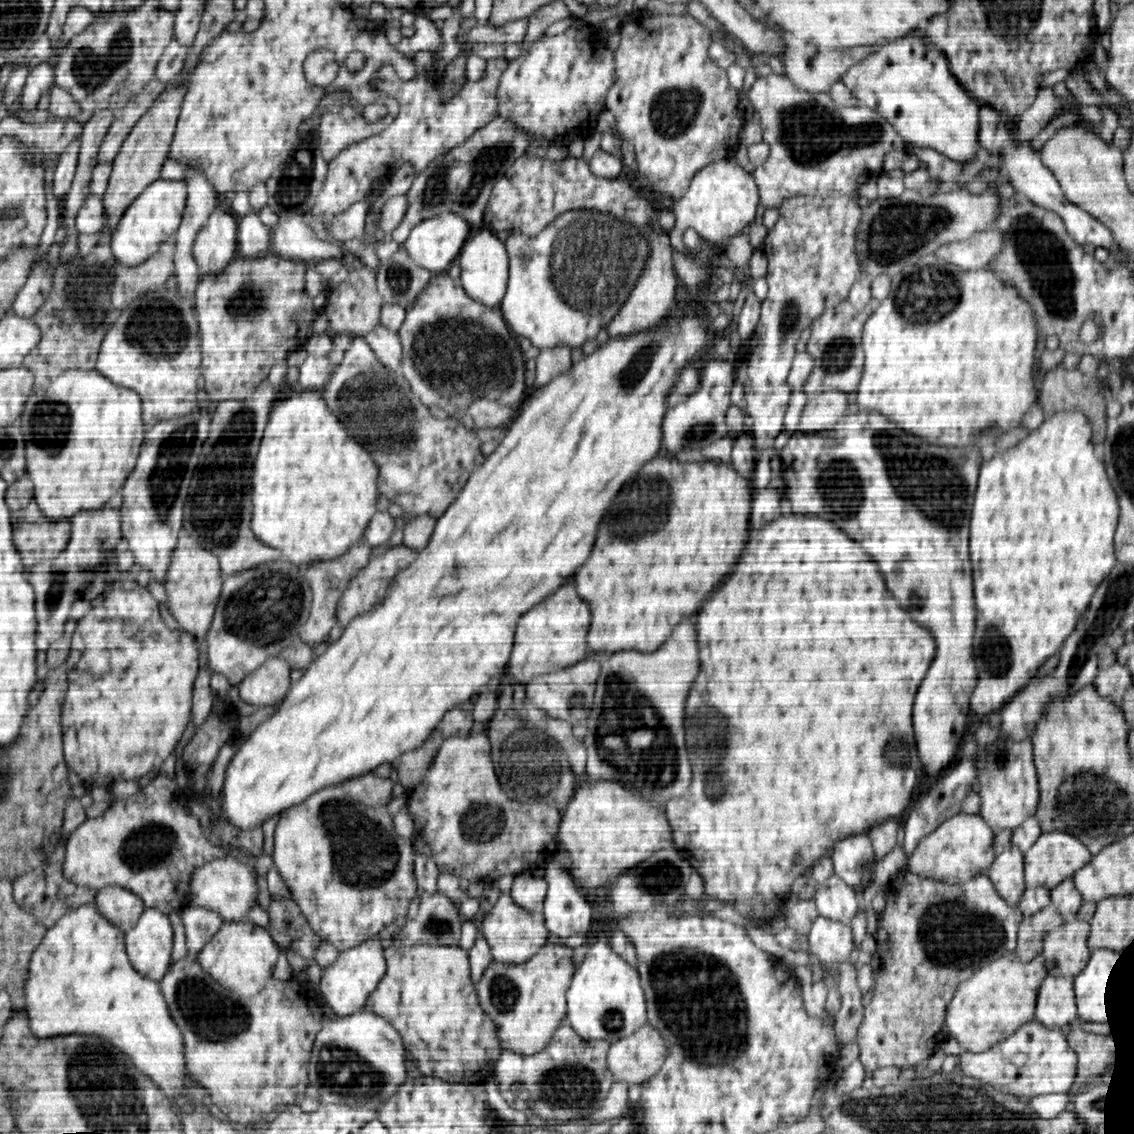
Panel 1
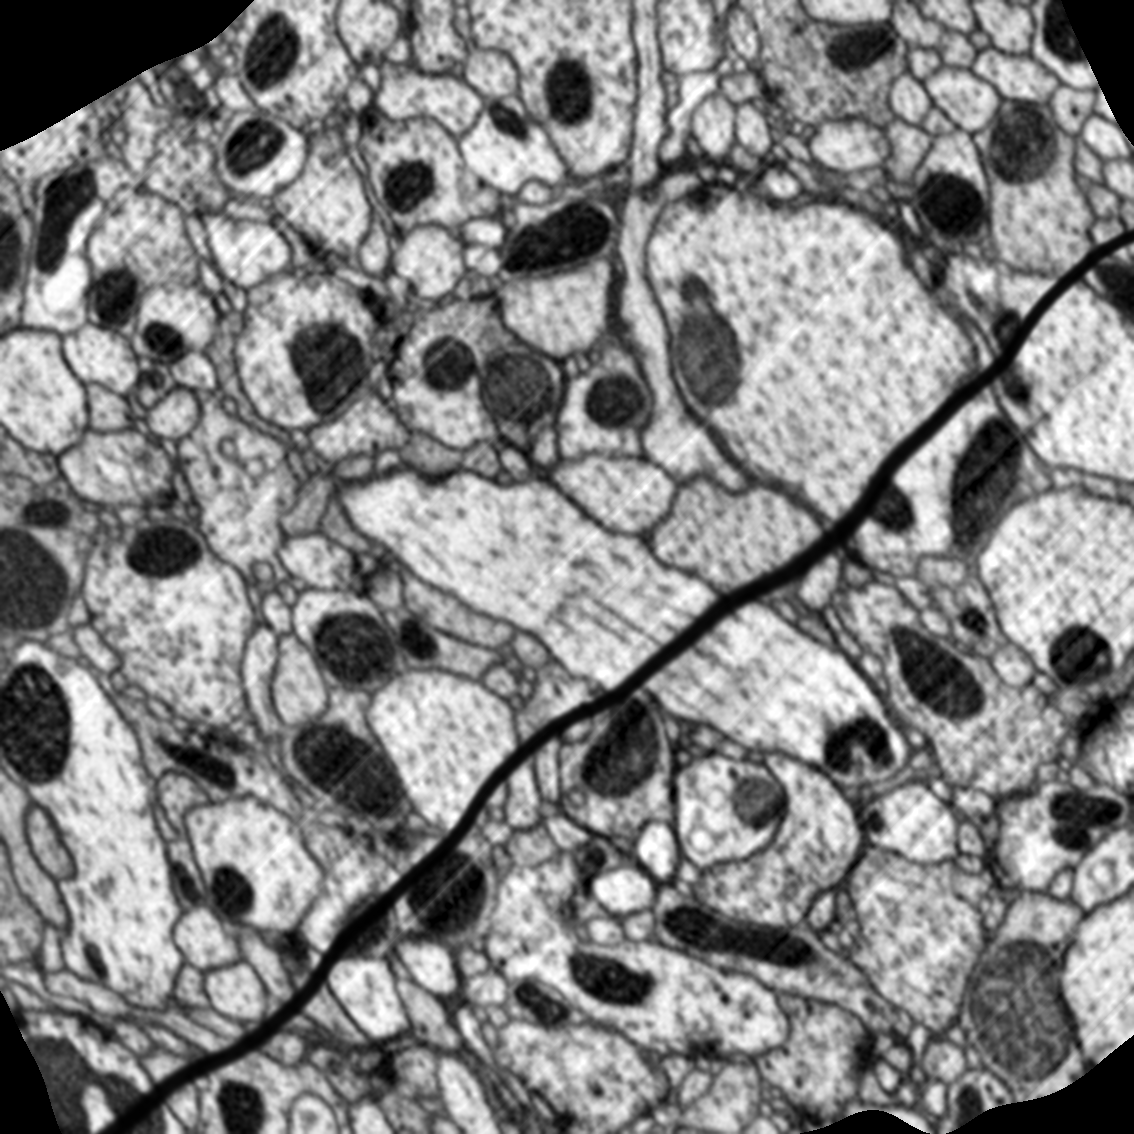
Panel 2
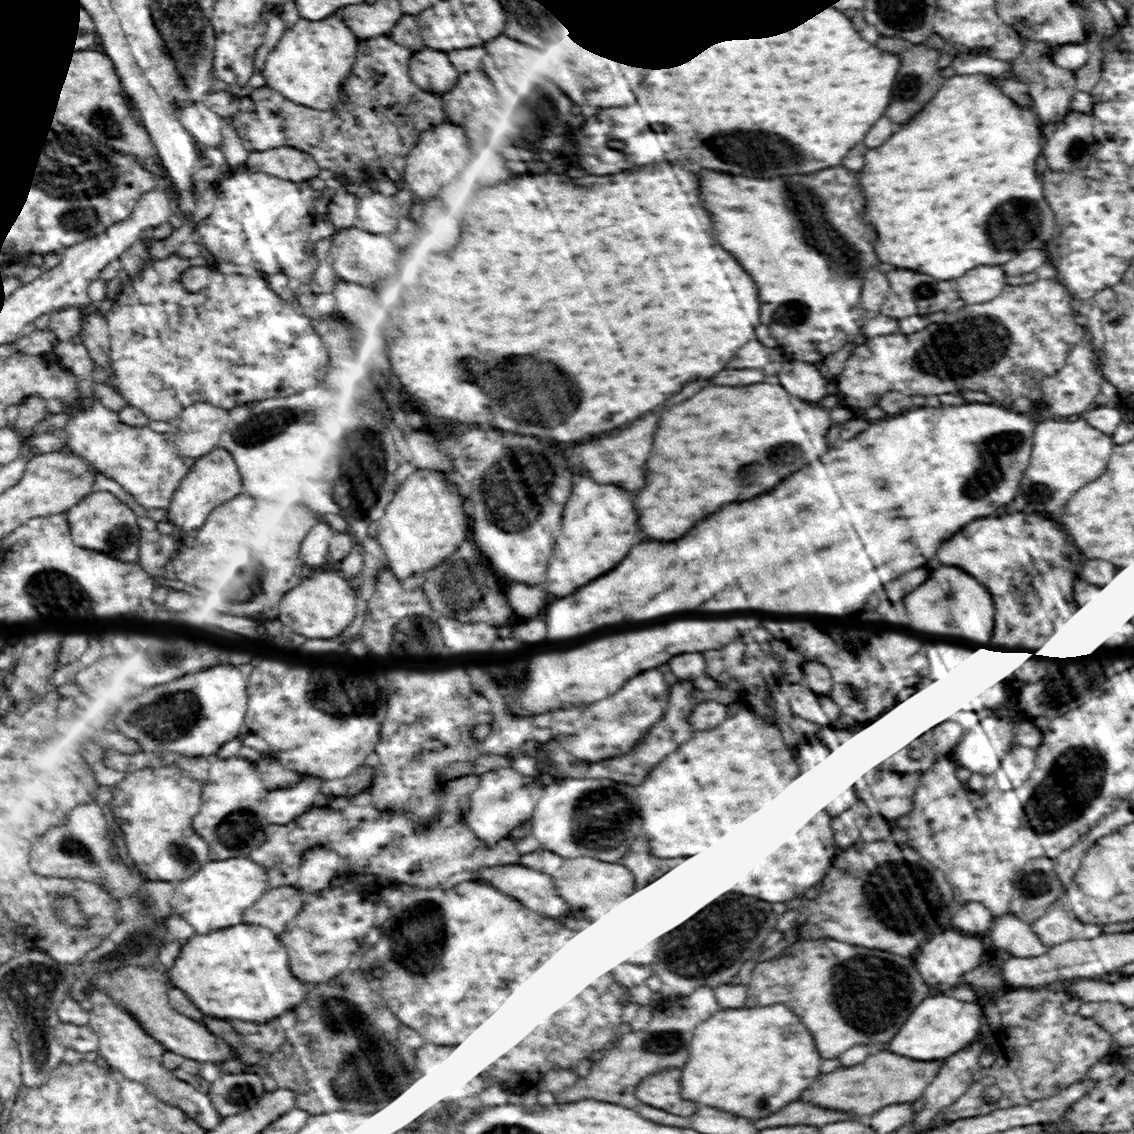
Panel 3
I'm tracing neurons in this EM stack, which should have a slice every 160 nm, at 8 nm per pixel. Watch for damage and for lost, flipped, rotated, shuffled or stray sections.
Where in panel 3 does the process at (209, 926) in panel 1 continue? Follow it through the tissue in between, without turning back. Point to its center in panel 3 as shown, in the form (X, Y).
(283, 805)

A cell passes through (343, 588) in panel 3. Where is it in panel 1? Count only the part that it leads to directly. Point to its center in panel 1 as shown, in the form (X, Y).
(512, 934)

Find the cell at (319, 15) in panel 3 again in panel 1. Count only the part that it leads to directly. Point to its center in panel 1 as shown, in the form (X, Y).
(1055, 1007)

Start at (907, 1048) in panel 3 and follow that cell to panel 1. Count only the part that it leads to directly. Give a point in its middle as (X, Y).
(151, 219)

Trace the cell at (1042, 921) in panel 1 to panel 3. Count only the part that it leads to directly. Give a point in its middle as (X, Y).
(366, 22)

